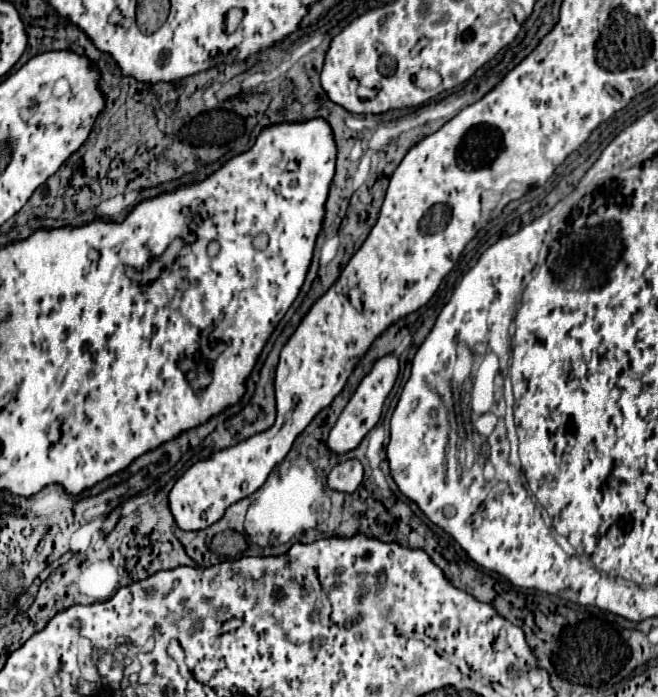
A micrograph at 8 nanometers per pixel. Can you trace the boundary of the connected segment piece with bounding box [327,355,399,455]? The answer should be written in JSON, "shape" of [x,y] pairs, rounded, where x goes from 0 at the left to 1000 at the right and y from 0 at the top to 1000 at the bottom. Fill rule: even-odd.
{"shape":[[[597,509],[573,515],[573,521],[567,524],[564,535],[546,549],[543,561],[530,572],[527,584],[521,587],[521,593],[515,595],[512,607],[506,610],[506,615],[503,615],[500,627],[497,627],[497,644],[503,650],[524,653],[524,650],[530,650],[530,647],[536,647],[536,644],[546,641],[546,636],[552,633],[552,627],[573,610],[573,604],[579,598],[579,590],[582,590],[582,578],[585,578],[591,561],[597,558],[603,535],[606,535],[606,518]]]}

